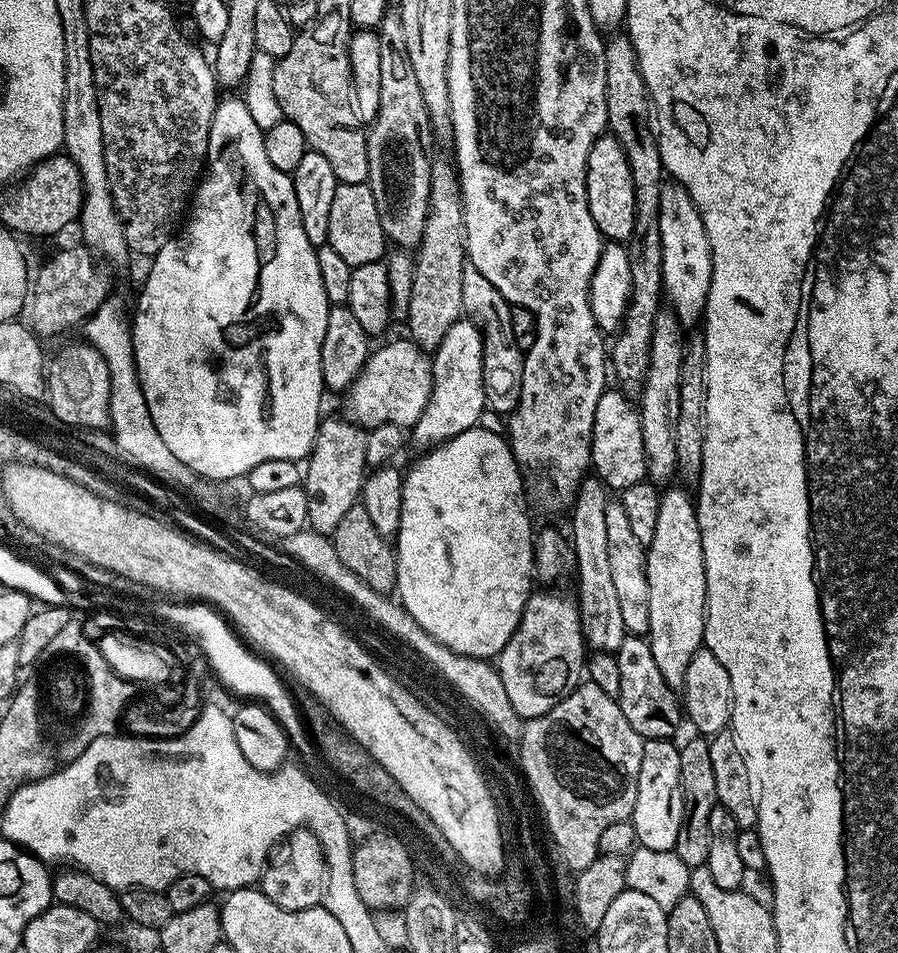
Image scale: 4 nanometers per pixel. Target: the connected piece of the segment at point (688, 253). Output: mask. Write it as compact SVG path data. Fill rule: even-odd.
M668 178L662 184L662 198L658 210L658 230L662 230L664 255L664 292L672 299L671 311L676 313L681 325L699 325L708 304L708 291L712 281L712 251L694 198L676 180Z

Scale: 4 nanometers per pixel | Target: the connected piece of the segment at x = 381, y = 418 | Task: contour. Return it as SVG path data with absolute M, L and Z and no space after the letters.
M409 338L392 340L373 351L364 364L364 369L343 397L348 407L347 419L367 430L383 424L396 424L408 430L422 418L426 402L432 393L432 362L424 351Z

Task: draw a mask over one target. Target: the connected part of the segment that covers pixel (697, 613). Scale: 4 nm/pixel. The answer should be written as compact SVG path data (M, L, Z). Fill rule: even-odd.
M669 487L661 495L654 542L646 546L646 582L650 582L650 626L646 639L658 670L662 670L662 678L666 678L673 690L680 690L684 687L690 660L704 642L704 614L708 603L702 534L694 496L687 487L676 487Z

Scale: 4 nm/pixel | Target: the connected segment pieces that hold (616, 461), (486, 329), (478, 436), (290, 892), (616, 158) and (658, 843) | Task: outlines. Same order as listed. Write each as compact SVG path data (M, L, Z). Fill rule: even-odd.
M606 390L598 398L598 410L594 410L592 431L591 471L613 493L619 494L626 486L634 486L646 479L646 445L642 442L642 422L637 405L628 400L623 391Z
M473 264L464 265L462 274L462 302L467 315L475 323L479 324L484 333L484 357L482 358L482 374L484 375L484 402L489 409L503 414L515 412L520 401L522 390L522 370L524 369L524 352L518 346L514 338L514 326L512 325L513 305L498 290L494 290L493 284L482 278Z
M477 426L450 438L444 444L437 444L435 448L427 449L421 460L412 464L409 472L403 473L404 485L402 486L402 518L394 537L396 550L396 587L398 599L404 608L430 634L430 638L438 638L442 646L454 650L458 654L466 654L470 658L491 661L499 657L500 651L510 642L514 630L520 625L520 619L524 613L524 607L528 597L534 591L534 565L532 562L532 546L534 543L534 527L532 520L528 517L530 513L530 501L524 487L524 478L517 464L512 445L508 443L503 435L491 432L485 426Z
M295 828L289 832L271 852L258 881L260 891L282 906L282 910L306 910L315 908L324 899L324 890L328 887L328 865L324 862L324 851L320 839L307 828Z
M605 134L590 146L590 158L586 169L586 198L590 206L590 218L598 226L601 237L608 242L626 242L634 230L634 182L630 174L630 162L626 162L626 150L618 138Z
M645 740L642 746L642 766L638 770L638 794L632 811L632 825L636 831L636 843L650 850L673 851L678 842L678 830L682 826L682 802L684 791L680 781L680 749L672 740Z

